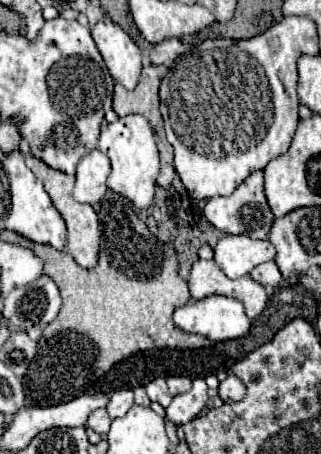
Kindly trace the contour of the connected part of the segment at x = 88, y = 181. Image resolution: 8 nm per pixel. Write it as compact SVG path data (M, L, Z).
M99 150L85 154L77 166L77 184L73 190L73 198L77 202L90 204L96 212L101 208L101 198L107 192L107 176L111 172L109 158Z

